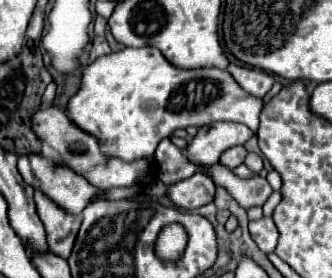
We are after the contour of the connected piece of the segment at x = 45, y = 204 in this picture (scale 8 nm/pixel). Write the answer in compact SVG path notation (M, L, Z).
M35 189L35 205L37 205L37 215L43 221L45 231L47 231L49 251L67 259L69 251L73 249L73 241L77 237L81 217L61 209L39 189Z

